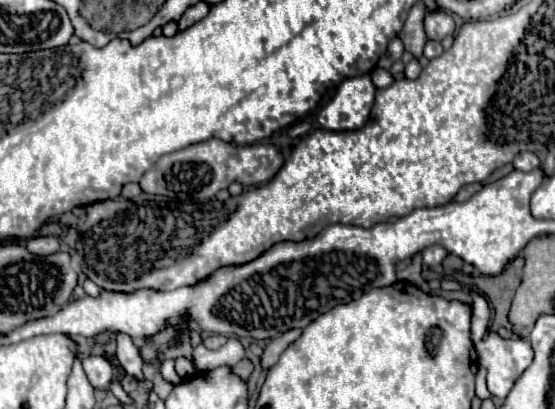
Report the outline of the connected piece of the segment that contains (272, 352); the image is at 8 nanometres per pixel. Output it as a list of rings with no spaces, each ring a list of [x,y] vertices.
[[[291,330],[291,332],[285,332],[283,336],[271,340],[271,342],[265,346],[265,354],[263,354],[263,358],[261,358],[261,360],[263,360],[263,368],[271,368],[271,366],[279,360],[279,356],[283,354],[283,350],[285,350],[289,344],[293,344],[299,336],[301,336],[301,330]]]

